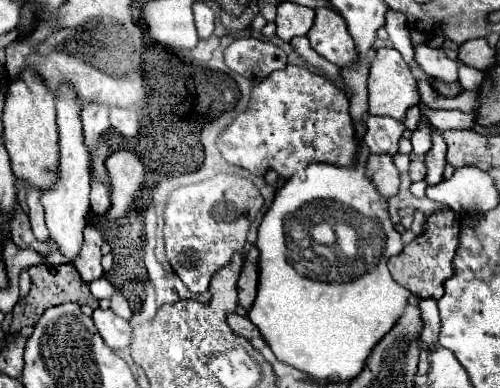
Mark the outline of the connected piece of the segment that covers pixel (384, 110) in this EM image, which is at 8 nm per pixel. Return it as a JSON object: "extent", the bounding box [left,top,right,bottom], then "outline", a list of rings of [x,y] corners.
{"extent":[368,47,420,123],"outline":[[[390,47],[378,49],[368,75],[368,113],[386,115],[404,123],[406,111],[414,105],[420,105],[420,93],[416,87],[416,79],[410,73],[410,67],[406,65],[406,61],[396,49],[390,49]]]}

